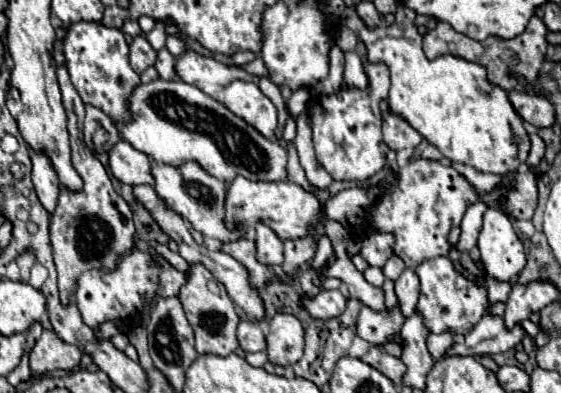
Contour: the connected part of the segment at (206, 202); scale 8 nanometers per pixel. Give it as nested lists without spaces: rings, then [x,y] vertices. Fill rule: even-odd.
[[[189,160],[181,166],[171,166],[171,164],[163,164],[157,162],[151,168],[153,174],[153,188],[157,192],[159,198],[163,198],[169,208],[173,208],[177,214],[181,214],[185,220],[189,220],[193,224],[195,230],[199,230],[201,234],[209,236],[209,238],[217,238],[221,242],[229,242],[229,240],[237,240],[241,236],[241,230],[227,230],[225,228],[225,184],[217,178],[213,178],[211,174],[207,174],[197,162]]]

